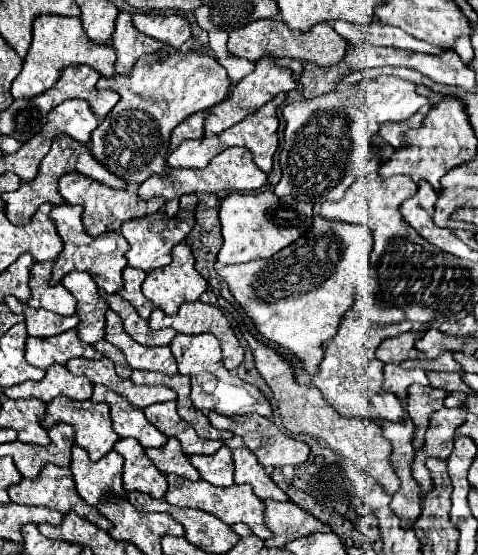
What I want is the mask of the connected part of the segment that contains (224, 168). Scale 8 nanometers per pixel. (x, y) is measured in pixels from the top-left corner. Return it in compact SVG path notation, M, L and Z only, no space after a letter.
M231 147L217 155L217 159L211 159L211 163L205 169L171 169L167 167L165 175L151 175L147 181L141 183L137 189L137 195L141 199L151 197L165 197L167 201L167 215L173 217L179 207L179 197L185 193L217 193L223 189L229 191L255 191L265 183L267 175L255 165L253 153L245 147Z

